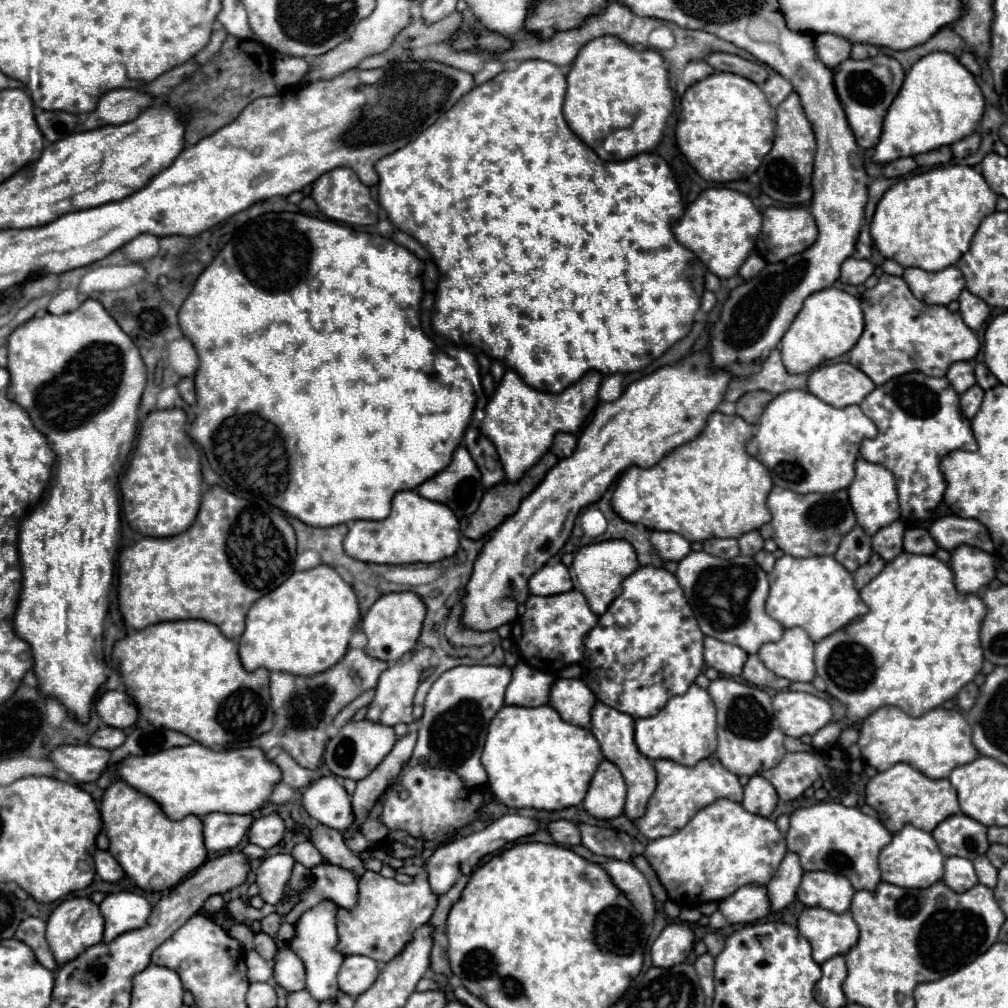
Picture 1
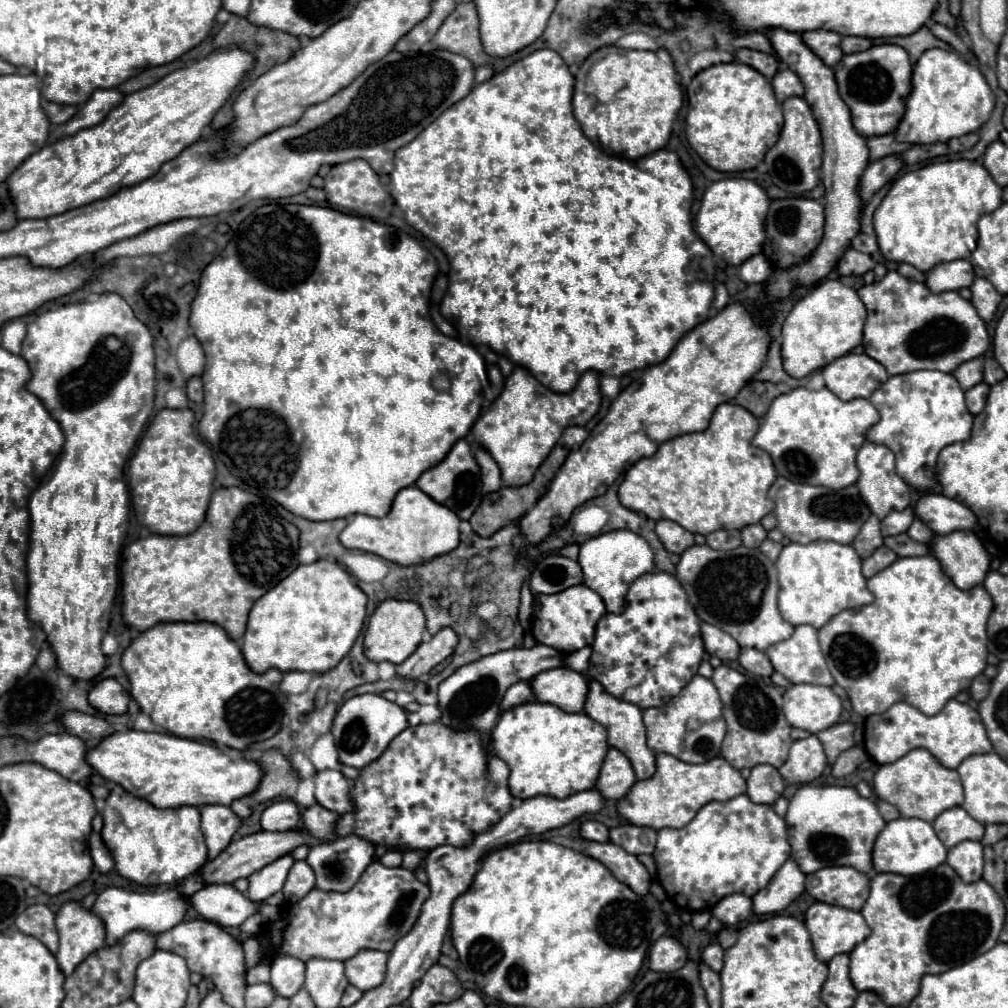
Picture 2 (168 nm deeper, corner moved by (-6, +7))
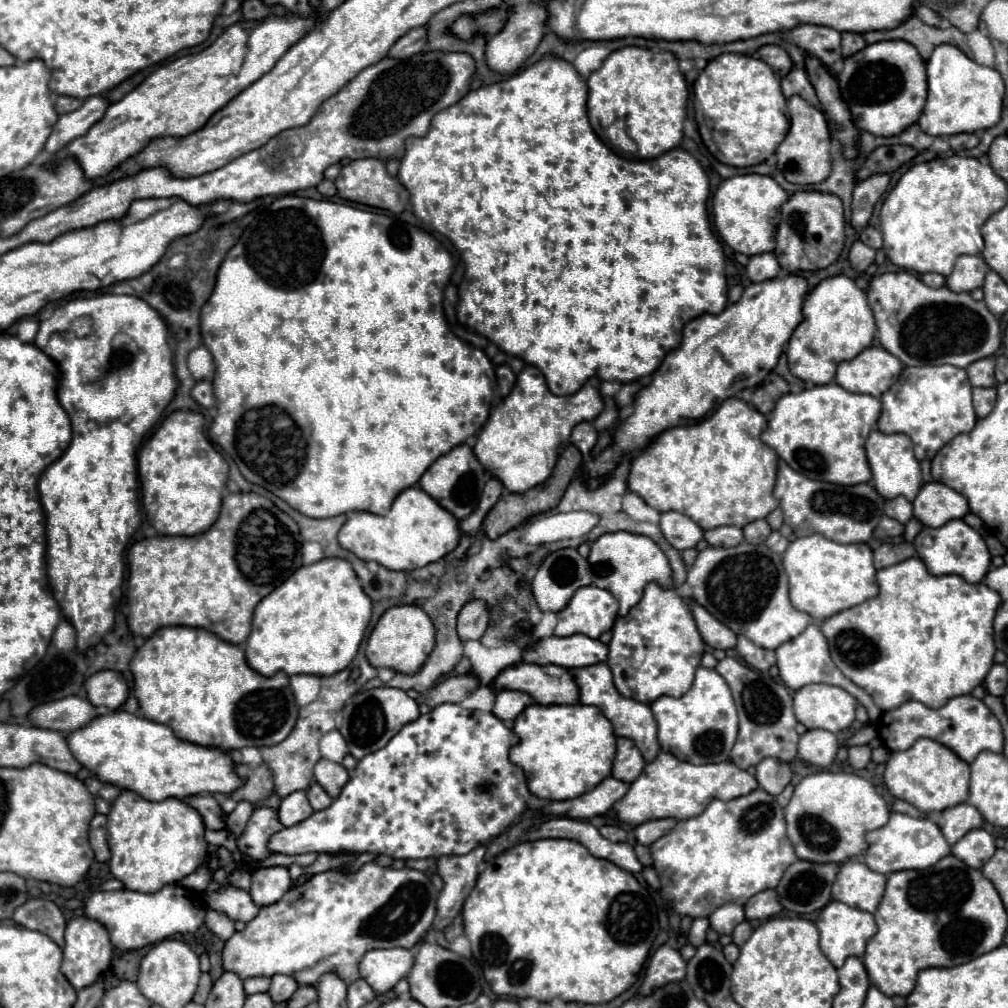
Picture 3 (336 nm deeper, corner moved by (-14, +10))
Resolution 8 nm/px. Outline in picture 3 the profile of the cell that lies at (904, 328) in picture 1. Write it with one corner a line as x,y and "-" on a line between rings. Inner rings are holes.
901,270
873,278
867,298
875,314
881,346
905,366
953,364
967,368
971,362
995,354
1001,346
999,320
967,292
955,294
945,286
929,288
911,272

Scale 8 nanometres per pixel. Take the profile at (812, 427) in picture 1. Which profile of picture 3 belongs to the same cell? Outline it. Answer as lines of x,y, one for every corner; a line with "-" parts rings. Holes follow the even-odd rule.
831,382
801,390
799,394
781,396
769,416
769,426
761,434
761,440
795,472
811,480
853,486
871,480
865,442
875,428
879,414
879,398
869,394
851,394

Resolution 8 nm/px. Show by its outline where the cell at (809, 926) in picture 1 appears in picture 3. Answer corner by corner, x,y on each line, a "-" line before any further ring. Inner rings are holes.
831,900
825,908
821,908
819,912
819,918
817,918
817,928
819,928
819,934
821,934
821,952
829,958
829,962
835,966
835,968
841,968
843,966
843,960
847,956
863,956
865,952
865,944
867,940
877,932
877,926
875,926
875,920
873,920
873,914
869,912
863,912
859,908
851,908
843,902
837,902
837,900

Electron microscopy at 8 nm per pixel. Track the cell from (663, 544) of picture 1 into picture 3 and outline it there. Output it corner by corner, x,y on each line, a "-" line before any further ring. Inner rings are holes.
681,512
661,514
659,526
661,526
667,542
677,550
695,548
697,542
703,538
703,530
691,518
683,516

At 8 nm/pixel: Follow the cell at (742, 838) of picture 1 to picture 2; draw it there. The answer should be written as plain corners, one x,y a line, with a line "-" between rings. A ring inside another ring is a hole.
743,793
729,801
711,801
701,807
693,821
683,829
661,829
657,837
657,847
653,859
657,863
657,877
661,887
667,891
667,897
687,911
709,911
719,899
743,893
753,897
761,891
777,873
777,869
791,857
791,847
787,841
787,827
783,817
779,817
771,805
757,805

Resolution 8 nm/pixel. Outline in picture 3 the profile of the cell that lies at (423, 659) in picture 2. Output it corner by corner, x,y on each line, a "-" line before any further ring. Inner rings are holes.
479,600
465,604
457,618
459,640
461,642
479,640
485,630
487,630
487,608
483,608
483,604
479,604

